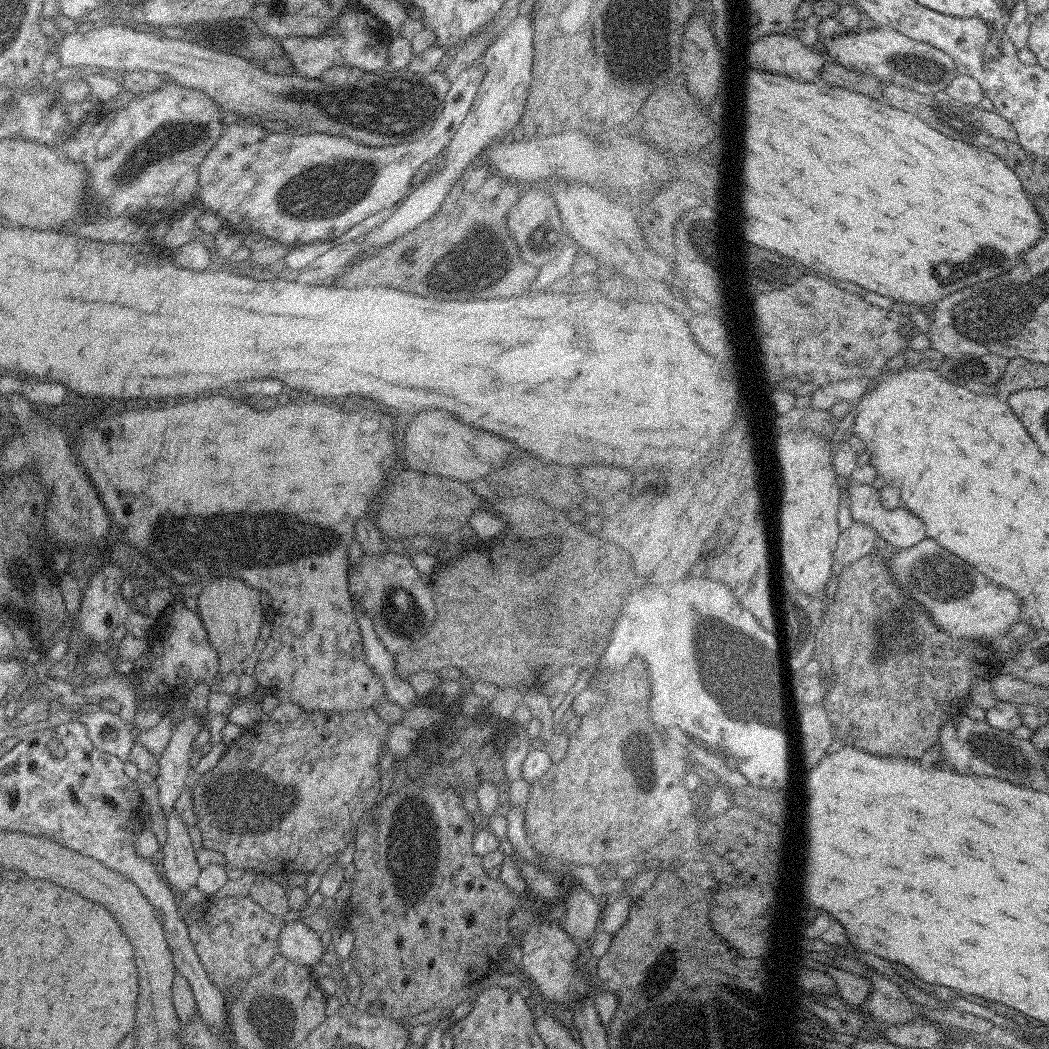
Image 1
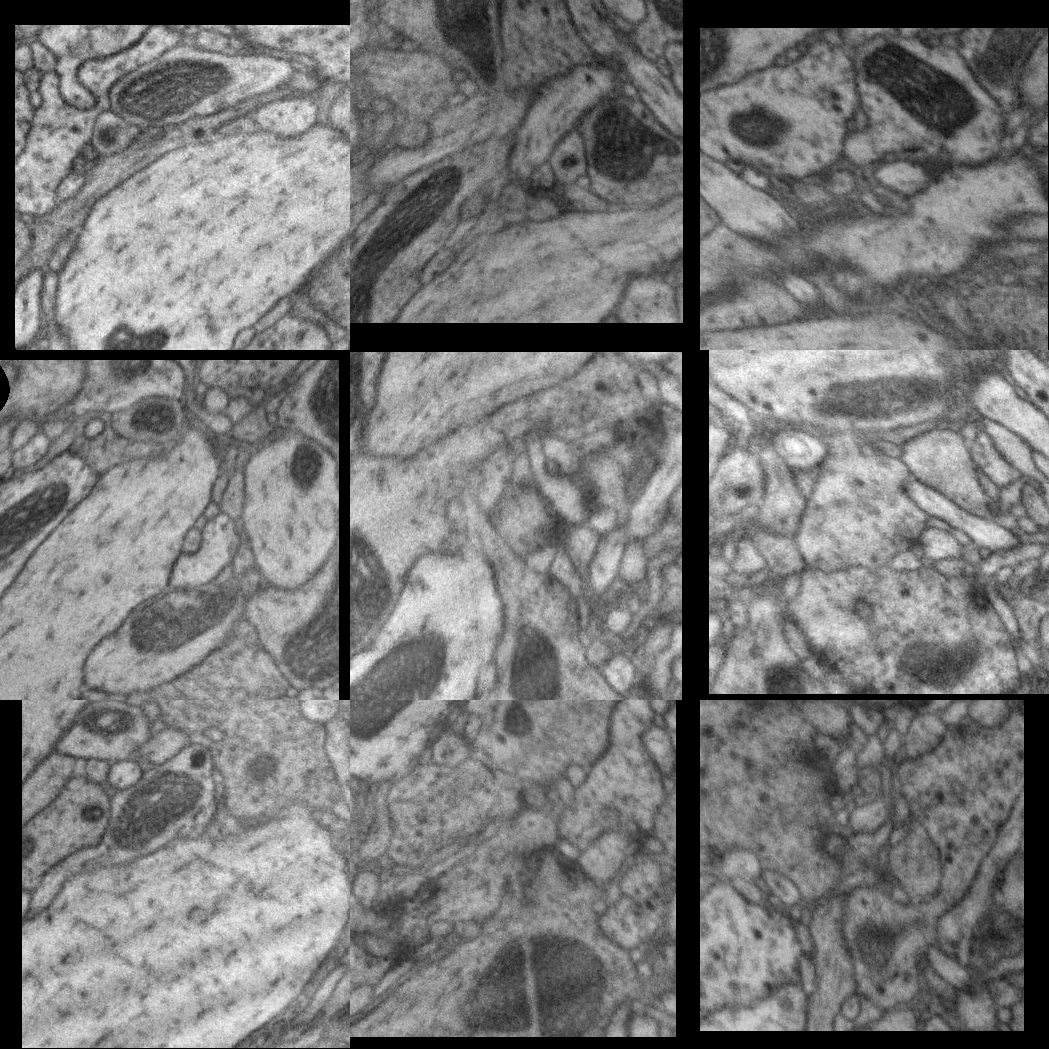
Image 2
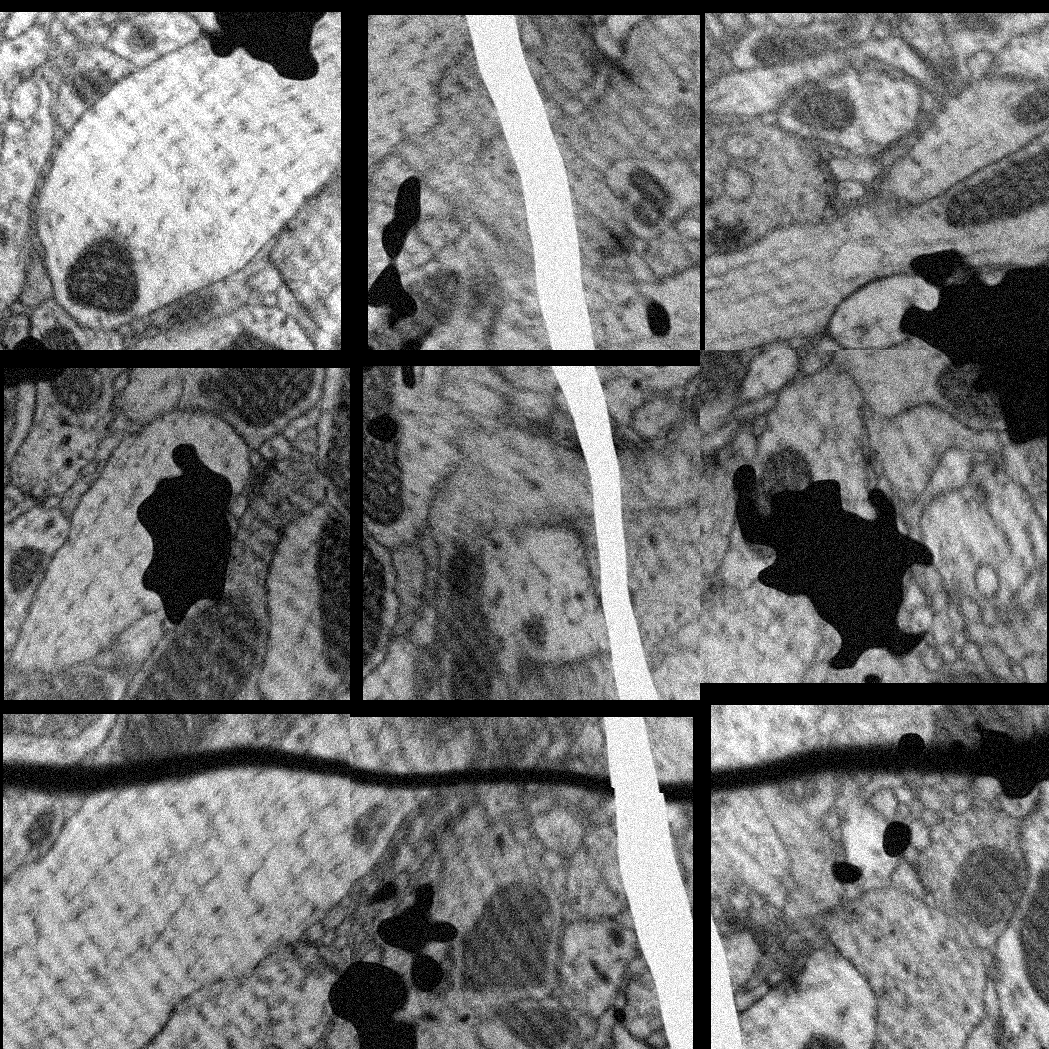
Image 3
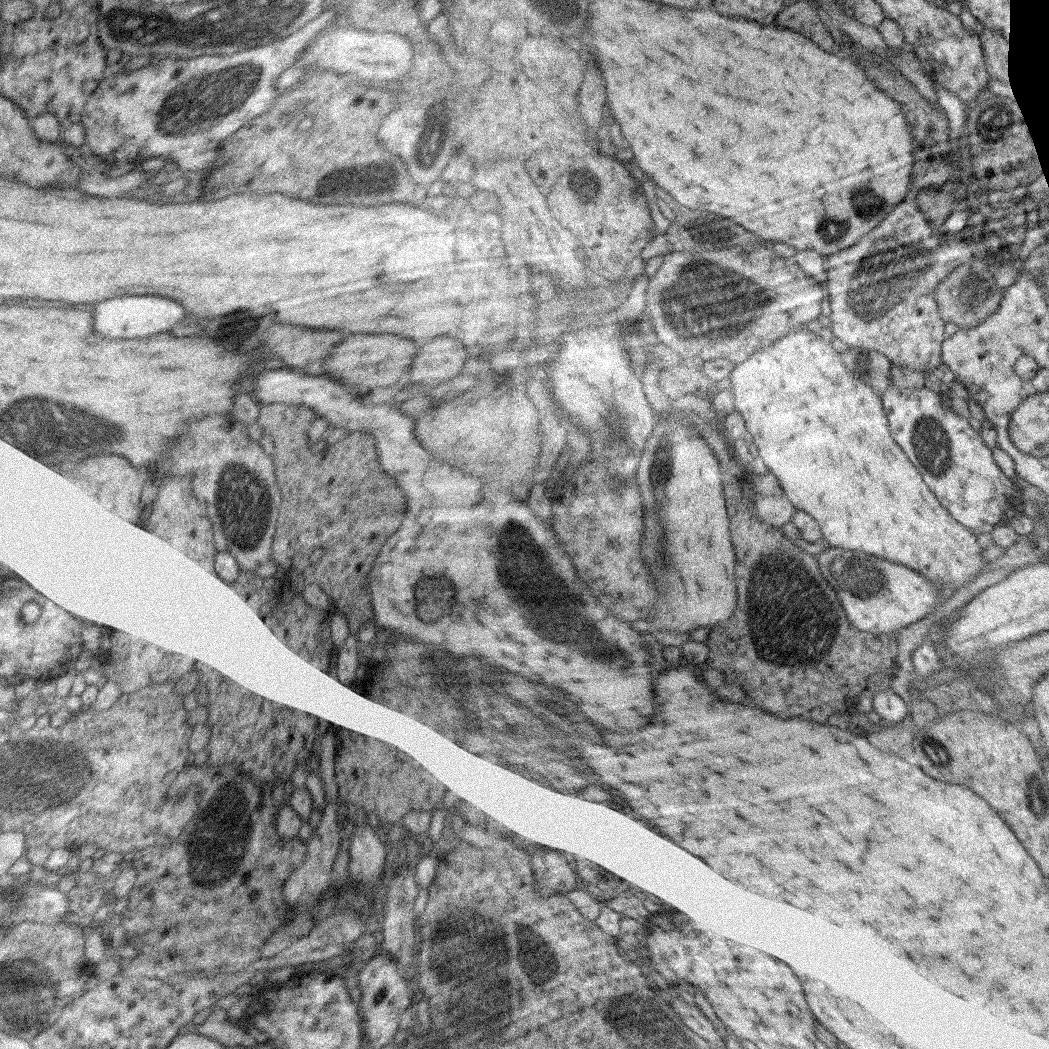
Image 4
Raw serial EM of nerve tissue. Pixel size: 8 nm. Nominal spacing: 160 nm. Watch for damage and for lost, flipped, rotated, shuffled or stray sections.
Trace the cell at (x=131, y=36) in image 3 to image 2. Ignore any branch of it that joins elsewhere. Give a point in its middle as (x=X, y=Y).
(x=288, y=117)

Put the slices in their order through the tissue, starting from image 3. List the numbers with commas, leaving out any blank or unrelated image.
3, 4, 1, 2

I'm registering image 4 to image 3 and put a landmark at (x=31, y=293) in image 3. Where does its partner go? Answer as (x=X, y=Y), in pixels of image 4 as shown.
(x=905, y=188)

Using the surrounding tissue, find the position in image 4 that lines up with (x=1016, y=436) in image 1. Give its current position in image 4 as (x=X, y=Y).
(x=881, y=432)

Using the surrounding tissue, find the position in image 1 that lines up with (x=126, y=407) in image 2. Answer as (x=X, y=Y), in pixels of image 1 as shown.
(x=990, y=352)

